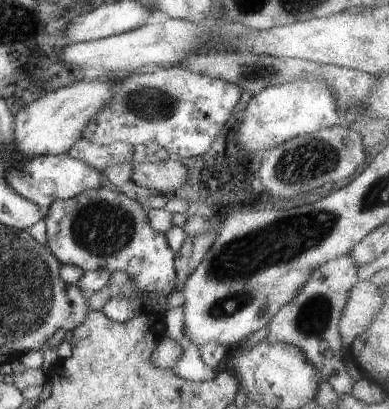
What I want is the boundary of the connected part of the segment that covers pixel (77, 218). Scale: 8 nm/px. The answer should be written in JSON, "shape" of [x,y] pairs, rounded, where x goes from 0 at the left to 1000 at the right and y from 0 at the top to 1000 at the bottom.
{"shape":[[[247,460],[211,465],[183,484],[136,489],[126,499],[126,513],[113,531],[118,553],[118,604],[126,616],[154,641],[157,648],[193,648],[216,663],[275,660],[290,665],[321,665],[342,694],[342,709],[332,724],[308,719],[311,731],[278,736],[262,753],[265,768],[285,782],[321,787],[337,778],[352,758],[368,753],[380,763],[424,768],[424,729],[445,709],[450,694],[450,660],[445,631],[450,623],[424,592],[424,575],[414,562],[391,560],[378,543],[378,521],[350,489],[337,489],[296,465]]]}

